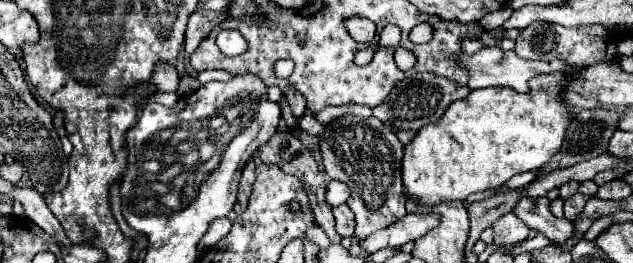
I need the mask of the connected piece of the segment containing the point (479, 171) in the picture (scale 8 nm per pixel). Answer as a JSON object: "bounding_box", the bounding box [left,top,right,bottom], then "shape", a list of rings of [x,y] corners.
{"bounding_box":[402,71,574,205],"shape":[[[558,71],[534,77],[530,81],[530,93],[518,93],[512,87],[486,87],[474,89],[466,99],[454,101],[436,125],[426,125],[412,139],[412,143],[406,145],[406,153],[402,159],[406,193],[412,199],[428,205],[454,199],[464,201],[470,193],[502,187],[516,173],[540,169],[558,153],[564,141],[564,133],[574,119],[572,105],[562,99],[562,91],[568,87],[568,79],[568,73]]]}

